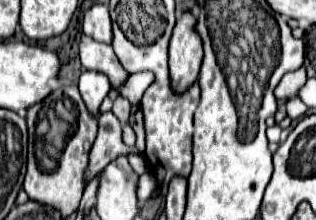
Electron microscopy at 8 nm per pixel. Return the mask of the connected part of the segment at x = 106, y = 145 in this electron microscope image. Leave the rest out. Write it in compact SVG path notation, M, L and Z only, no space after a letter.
M109 110L99 116L99 134L89 154L89 168L87 168L87 180L91 180L97 172L101 172L109 162L113 162L119 156L129 154L141 154L135 146L127 146L123 142L123 126L119 118Z

